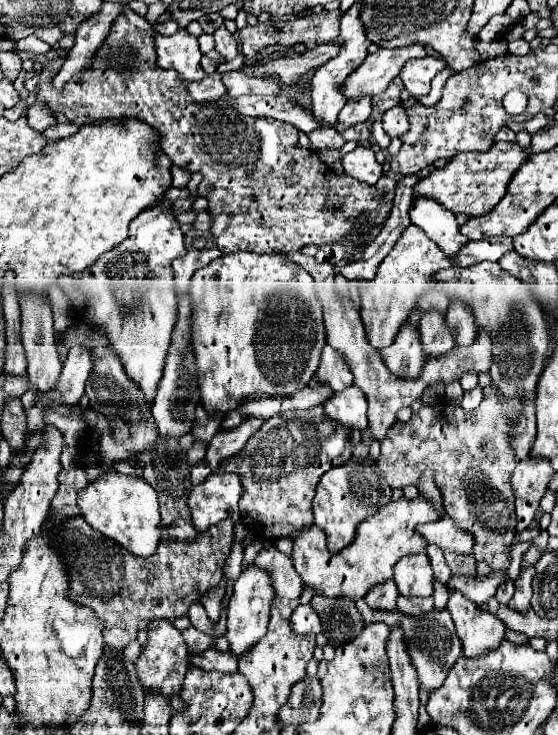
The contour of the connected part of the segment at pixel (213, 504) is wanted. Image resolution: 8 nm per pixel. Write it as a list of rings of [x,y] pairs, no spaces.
[[[212,472],[202,484],[194,486],[188,496],[192,522],[198,532],[218,524],[224,518],[240,520],[238,500],[242,496],[242,482],[238,474]]]

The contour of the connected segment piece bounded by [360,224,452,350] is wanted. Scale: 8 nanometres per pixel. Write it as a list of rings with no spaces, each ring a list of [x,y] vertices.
[[[410,224],[392,248],[392,252],[378,266],[376,276],[360,288],[360,316],[366,328],[368,344],[376,350],[390,346],[400,324],[408,320],[412,308],[416,306],[421,288],[424,288],[422,284],[426,280],[432,280],[434,272],[450,266],[452,262],[442,252],[438,252],[430,238],[418,226]]]

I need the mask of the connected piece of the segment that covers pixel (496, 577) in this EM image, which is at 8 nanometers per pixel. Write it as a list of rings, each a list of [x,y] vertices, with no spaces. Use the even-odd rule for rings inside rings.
[[[494,570],[490,576],[452,576],[448,580],[448,586],[460,590],[472,602],[484,604],[494,596],[496,588],[502,582],[506,582],[506,572]]]

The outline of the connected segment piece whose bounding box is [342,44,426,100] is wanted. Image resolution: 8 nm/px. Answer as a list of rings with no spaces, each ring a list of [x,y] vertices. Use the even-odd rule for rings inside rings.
[[[406,46],[406,48],[380,48],[342,82],[342,94],[346,100],[358,100],[362,96],[376,96],[384,92],[394,76],[400,74],[402,66],[410,58],[424,58],[424,46]]]

